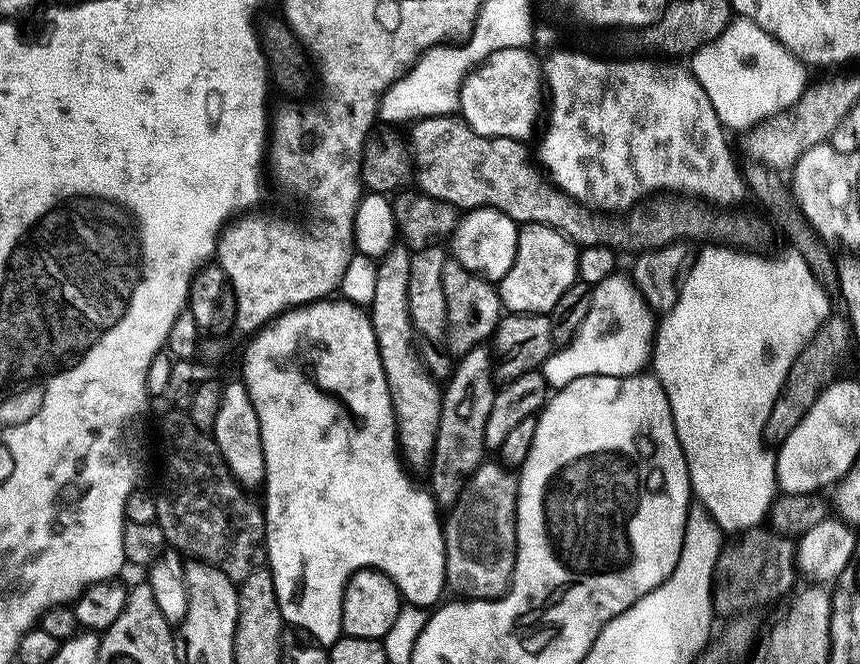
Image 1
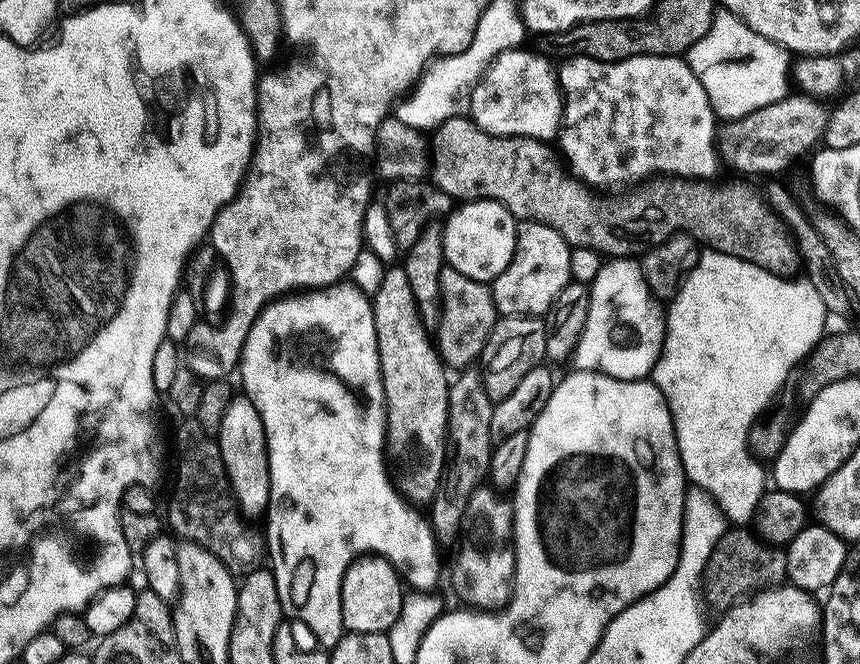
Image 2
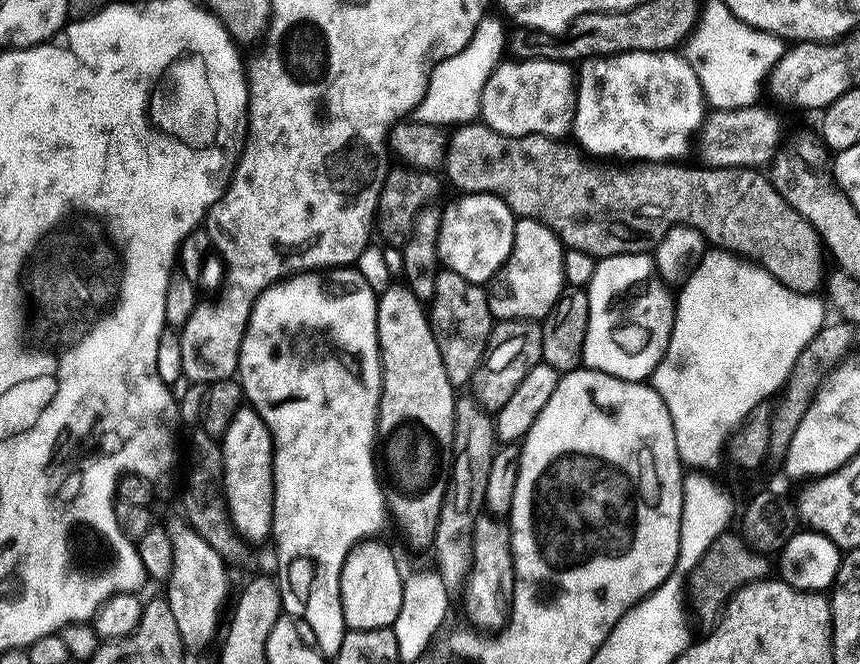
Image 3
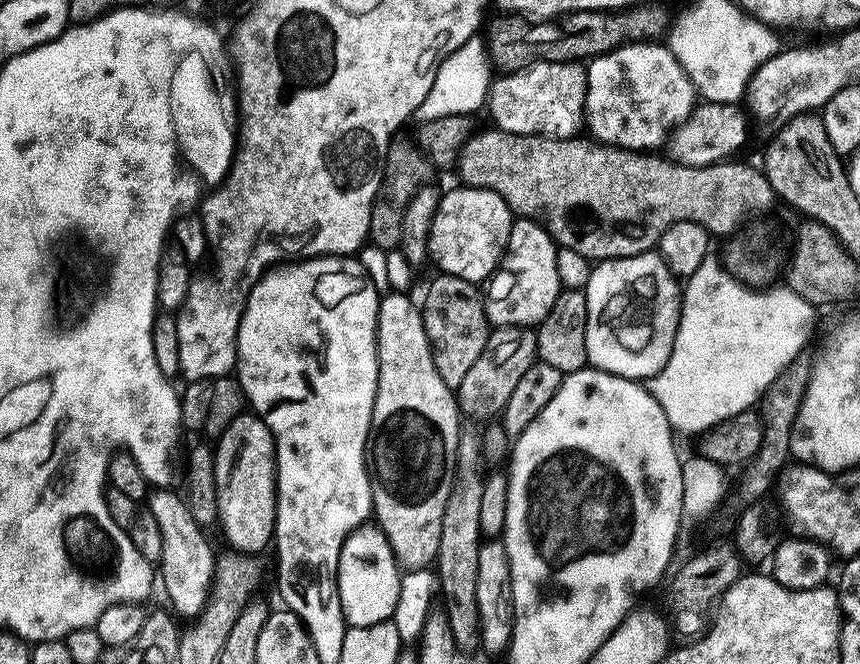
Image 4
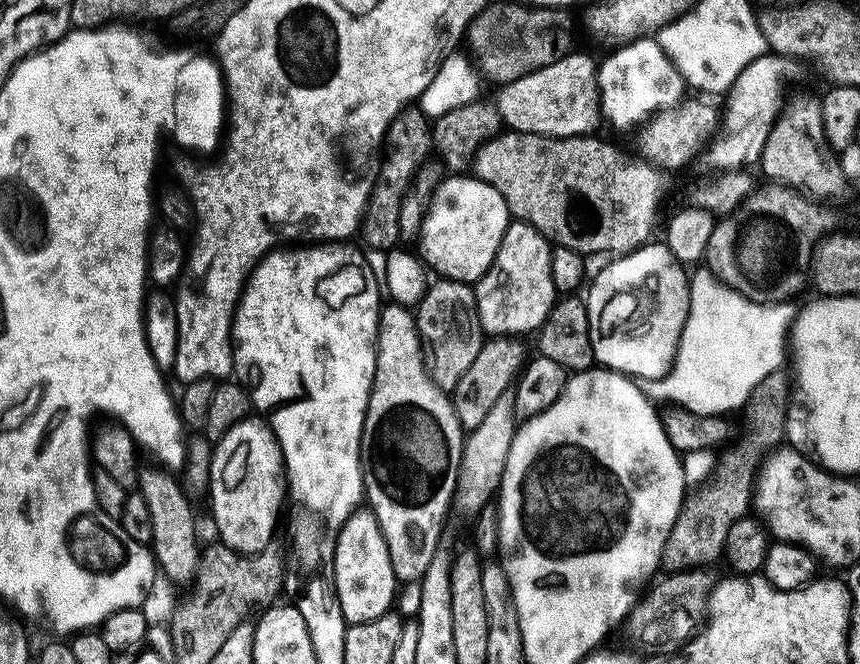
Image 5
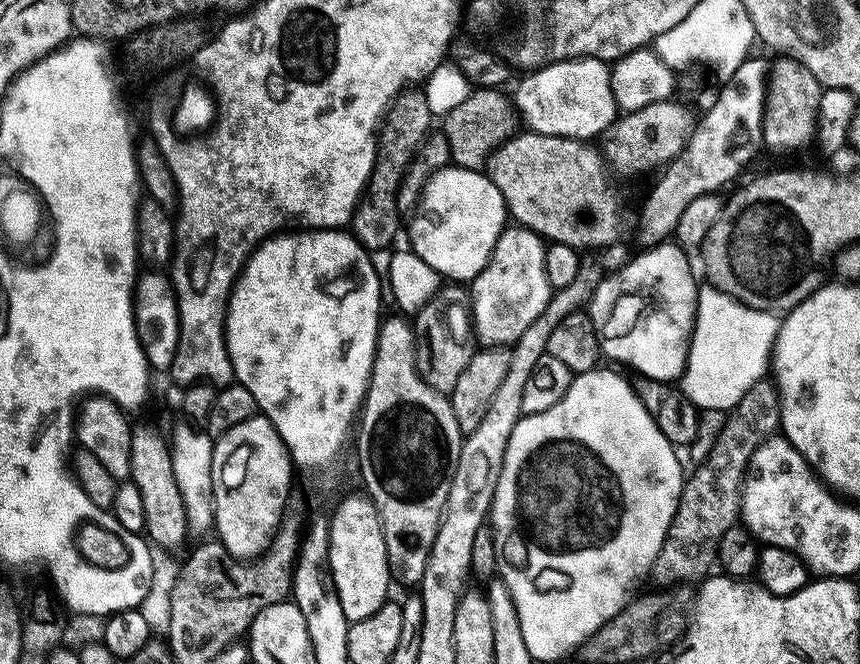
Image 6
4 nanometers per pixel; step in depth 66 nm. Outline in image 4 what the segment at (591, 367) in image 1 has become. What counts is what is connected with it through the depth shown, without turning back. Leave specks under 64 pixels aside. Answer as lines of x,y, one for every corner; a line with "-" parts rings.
655,251
644,252
641,256
630,256
623,260
602,260
593,267
590,278
588,279
588,287
584,292
584,297
588,303
588,317
586,318
586,350
588,351
588,362
591,367
599,368
601,372
609,372
615,376
625,376
627,380
637,382
643,381
645,378
651,378
657,372
663,370
666,362
672,353
672,347
676,341
676,331
680,329
680,310
682,307
682,288
678,283
677,277
673,275
668,263
664,261
663,256

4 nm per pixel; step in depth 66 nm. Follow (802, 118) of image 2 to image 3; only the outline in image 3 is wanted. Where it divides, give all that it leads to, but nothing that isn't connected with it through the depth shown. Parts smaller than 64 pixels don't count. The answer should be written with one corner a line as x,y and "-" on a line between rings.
761,106
721,108
705,115
698,129
700,156
705,165
713,168
755,168
767,165
782,143
780,120

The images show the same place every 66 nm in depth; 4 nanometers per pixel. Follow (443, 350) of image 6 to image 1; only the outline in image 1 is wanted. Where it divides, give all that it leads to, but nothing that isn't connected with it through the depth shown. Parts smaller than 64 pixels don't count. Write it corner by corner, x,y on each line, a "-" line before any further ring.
446,262
442,266
442,294
446,294
446,326
444,327
443,343
448,343
448,348
456,358
461,358
467,352
481,347
485,342
493,339
497,324
502,319
502,305
499,291
483,276
476,276
468,272
461,264

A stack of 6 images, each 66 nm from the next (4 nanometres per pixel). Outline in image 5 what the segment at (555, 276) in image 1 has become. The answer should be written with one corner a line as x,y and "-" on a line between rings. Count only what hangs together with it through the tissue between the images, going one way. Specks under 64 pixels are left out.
513,219
509,223
506,234
498,246
498,254
489,266
488,273
481,280
475,281
476,310
480,319
481,329
489,337
506,336
509,338
523,337
523,332
535,333
544,327
545,321
557,303
558,293
554,282
550,278
550,241
534,226
525,220

